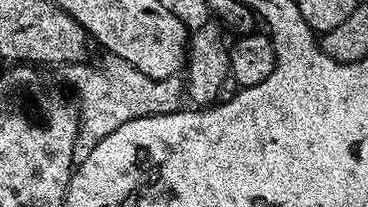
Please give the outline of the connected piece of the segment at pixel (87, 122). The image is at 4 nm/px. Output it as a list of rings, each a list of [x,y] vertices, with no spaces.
[[[104,60],[108,61],[101,65],[76,63],[63,70],[65,79],[72,84],[71,92],[80,115],[80,130],[72,156],[73,166],[86,163],[86,155],[90,155],[90,151],[94,151],[94,147],[102,143],[106,135],[110,135],[110,131],[118,131],[122,123],[139,117],[153,117],[155,113],[175,113],[182,101],[182,89],[175,85],[175,80],[155,81],[150,79],[150,75],[142,75],[142,71],[130,67],[125,61]]]

